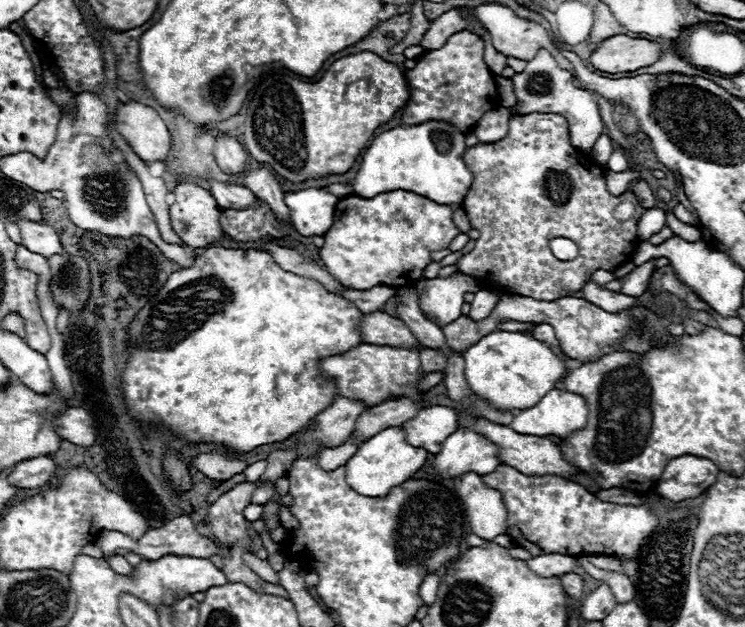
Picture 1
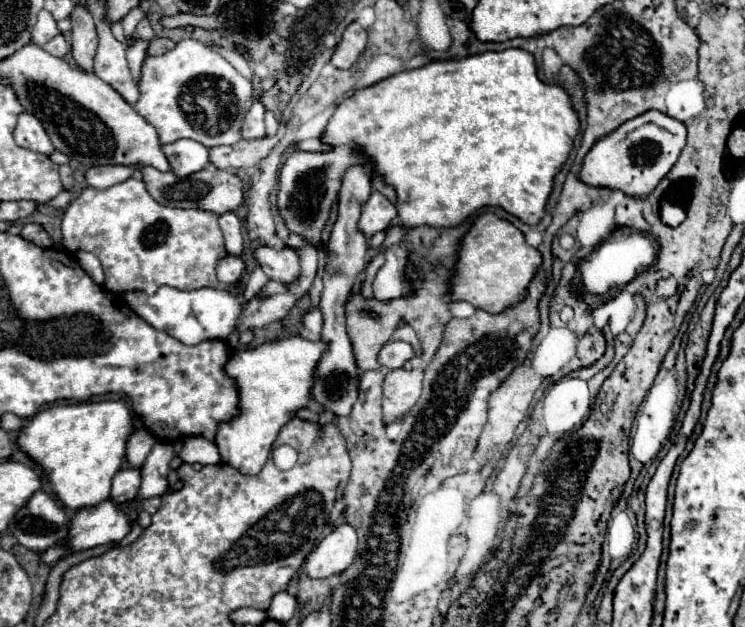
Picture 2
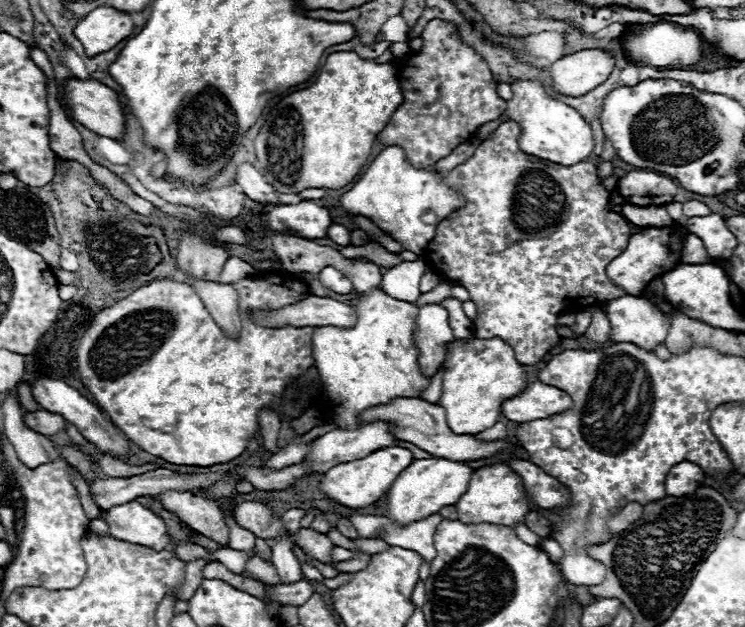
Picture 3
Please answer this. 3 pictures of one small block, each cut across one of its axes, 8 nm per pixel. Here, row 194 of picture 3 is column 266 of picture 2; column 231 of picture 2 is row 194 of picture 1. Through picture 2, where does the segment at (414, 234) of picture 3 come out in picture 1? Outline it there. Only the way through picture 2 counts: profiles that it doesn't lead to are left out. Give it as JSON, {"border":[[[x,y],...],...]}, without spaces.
{"border":[[[428,120],[414,126],[396,126],[378,134],[370,148],[362,156],[360,170],[354,178],[354,194],[362,198],[372,198],[384,190],[416,190],[434,202],[460,204],[472,184],[472,174],[466,168],[464,156],[466,144],[464,134],[444,122]]]}

